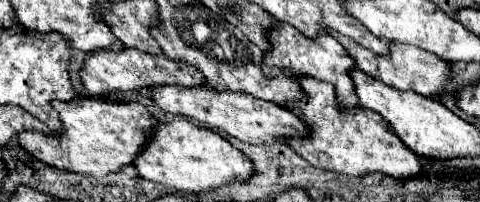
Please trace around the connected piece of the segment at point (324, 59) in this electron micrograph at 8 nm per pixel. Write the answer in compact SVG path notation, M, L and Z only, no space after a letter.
M278 24L270 36L272 40L272 52L264 54L264 64L272 70L272 68L280 68L280 70L288 70L294 78L316 78L322 82L330 82L334 84L336 90L336 102L340 104L340 108L354 108L358 106L358 96L354 92L354 84L350 78L350 70L356 68L356 60L352 60L352 56L344 50L344 46L340 46L340 42L336 38L332 38L330 34L320 34L316 40L306 38L304 34L296 32L296 28L288 26L288 24Z

